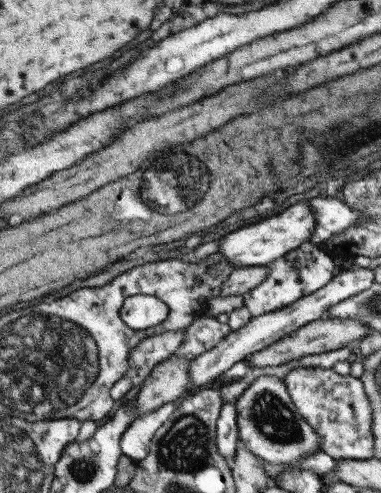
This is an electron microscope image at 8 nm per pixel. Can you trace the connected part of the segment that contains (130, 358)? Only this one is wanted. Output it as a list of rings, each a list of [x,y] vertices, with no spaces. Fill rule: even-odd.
[[[177,329],[152,335],[130,350],[127,353],[127,371],[123,375],[124,380],[109,389],[109,396],[112,400],[121,400],[126,395],[127,387],[140,385],[158,362],[167,359],[181,343],[184,330]]]

